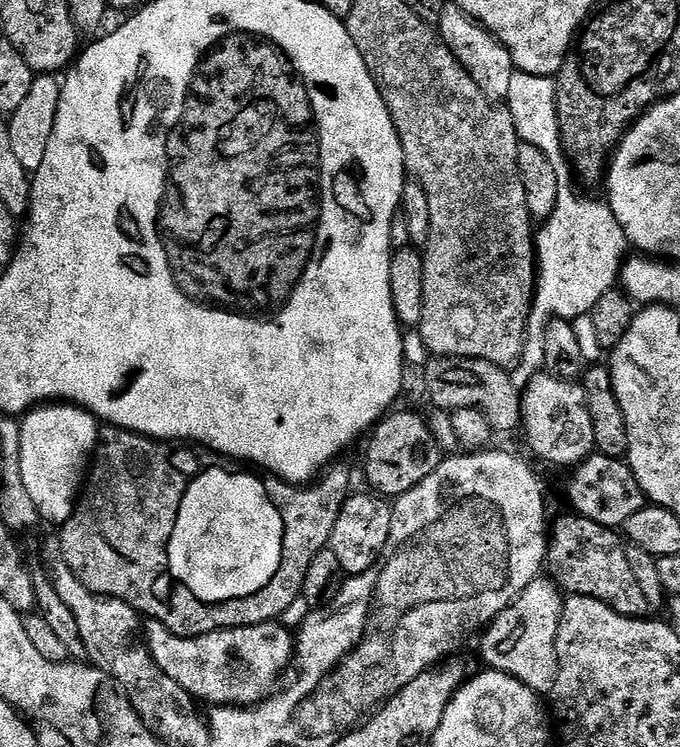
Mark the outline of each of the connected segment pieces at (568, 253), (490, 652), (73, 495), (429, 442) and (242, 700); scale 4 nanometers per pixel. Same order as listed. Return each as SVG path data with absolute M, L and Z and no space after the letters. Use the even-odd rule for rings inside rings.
M516 72L514 78L510 78L506 107L514 118L514 130L521 141L538 146L538 150L550 158L554 174L558 174L558 202L554 202L554 214L539 225L534 236L536 295L532 297L532 312L528 316L528 335L524 338L524 351L510 372L514 386L523 390L544 367L546 326L552 320L576 322L579 316L587 317L594 310L595 303L617 287L630 245L611 206L603 199L591 200L576 189L577 181L564 153L558 126L555 79Z
M537 578L522 590L522 594L507 608L498 614L496 619L483 629L480 640L480 656L487 667L493 672L501 672L513 676L518 682L537 694L551 694L554 682L558 678L558 654L556 653L556 639L558 638L559 619L562 618L565 597L559 588L548 578Z
M63 402L37 406L21 423L22 483L37 507L41 521L62 526L76 509L101 425L85 408Z
M395 412L385 415L371 429L367 437L368 449L364 452L364 476L372 487L369 489L384 498L395 498L414 490L418 482L434 474L442 459L440 447L438 442L434 442L434 434L427 419L416 412Z
M148 620L142 628L145 641L154 662L182 690L186 690L197 701L205 700L208 706L255 706L268 700L281 687L280 679L284 671L294 664L294 636L280 625L280 622L255 624L245 628L223 628L220 632L211 632L205 636L179 636L174 634L162 622Z

